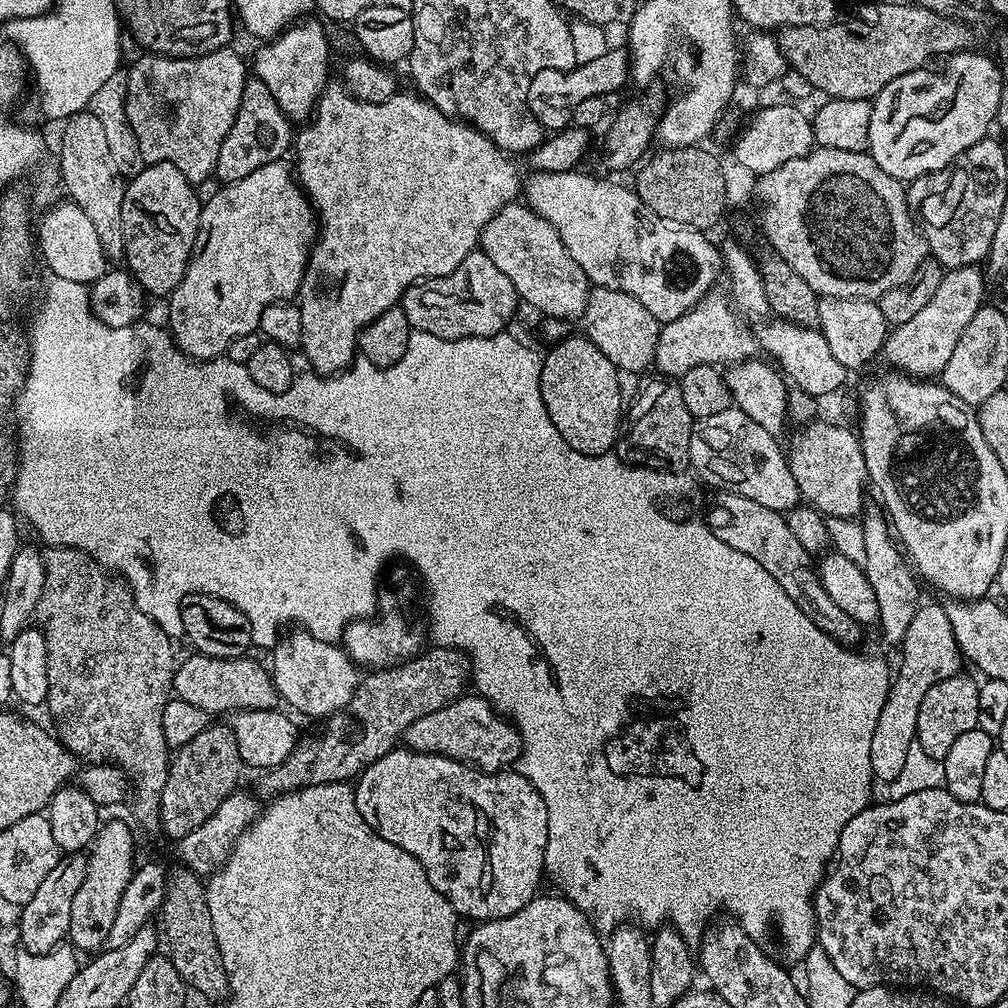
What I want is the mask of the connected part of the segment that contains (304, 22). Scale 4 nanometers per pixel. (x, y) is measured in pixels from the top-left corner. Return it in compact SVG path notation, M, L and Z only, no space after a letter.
M304 18L280 33L272 40L261 43L256 57L250 60L255 79L266 82L267 89L274 96L274 102L289 121L304 122L311 117L317 100L329 87L328 80L328 36L313 18Z

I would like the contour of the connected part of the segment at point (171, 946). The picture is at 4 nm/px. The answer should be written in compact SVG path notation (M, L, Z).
M191 870L176 872L167 877L164 886L164 902L158 913L164 923L162 940L168 943L166 955L174 962L174 968L193 993L201 992L208 1000L220 1000L229 995L228 975L214 938L214 922L210 918L210 906L205 883Z

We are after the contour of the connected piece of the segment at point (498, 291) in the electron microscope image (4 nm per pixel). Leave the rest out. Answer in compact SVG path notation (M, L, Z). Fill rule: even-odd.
M482 251L466 254L450 274L433 276L418 284L411 284L400 297L406 322L418 332L434 334L434 338L461 340L467 336L497 336L505 331L508 319L516 312L518 297L514 282L486 258Z

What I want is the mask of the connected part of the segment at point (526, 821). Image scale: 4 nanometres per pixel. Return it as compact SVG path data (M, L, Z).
M397 746L360 773L355 781L354 791L358 814L362 814L362 818L374 829L377 836L402 850L406 850L411 856L418 858L418 862L422 862L422 870L426 870L426 878L430 878L430 886L434 886L434 890L438 890L438 894L442 894L442 898L446 898L446 902L450 902L450 906L456 911L457 917L469 916L472 922L506 918L510 914L522 910L522 906L529 904L533 896L537 895L539 888L536 887L540 884L540 876L542 880L545 875L544 855L548 841L546 802L542 802L538 790L534 790L534 786L525 776L521 776L519 771L481 772L480 769L474 768L470 764L463 764L445 756L435 756L429 752L414 752L407 747Z

